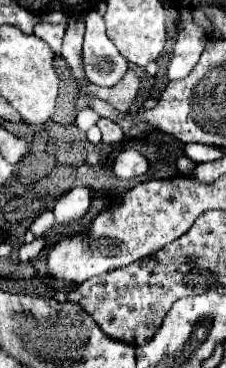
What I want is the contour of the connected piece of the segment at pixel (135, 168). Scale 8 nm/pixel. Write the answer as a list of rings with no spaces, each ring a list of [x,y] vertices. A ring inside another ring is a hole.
[[[132,147],[124,149],[114,163],[114,175],[118,179],[134,179],[144,175],[146,171],[148,171],[148,161]]]

